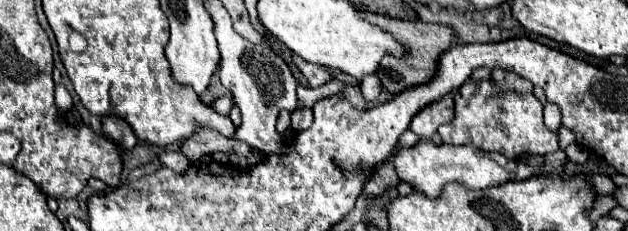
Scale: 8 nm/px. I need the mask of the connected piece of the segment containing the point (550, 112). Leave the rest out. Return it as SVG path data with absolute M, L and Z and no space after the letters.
M547 103L545 109L543 109L543 113L545 113L545 125L547 125L547 129L557 131L561 127L561 123L559 123L561 121L561 115L559 115L559 111L555 111L553 105Z

